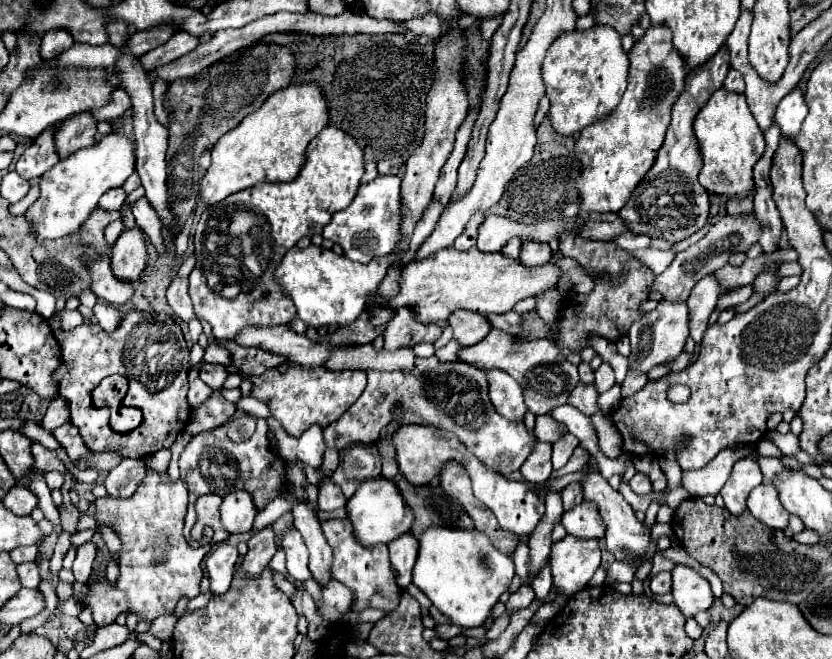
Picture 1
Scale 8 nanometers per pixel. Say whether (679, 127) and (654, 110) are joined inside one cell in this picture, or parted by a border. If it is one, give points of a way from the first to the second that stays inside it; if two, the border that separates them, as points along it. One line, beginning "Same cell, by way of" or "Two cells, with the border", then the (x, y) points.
Two cells, with the border (648, 172), (656, 159), (657, 151), (663, 146), (665, 135), (671, 122), (671, 109), (684, 89), (685, 73), (687, 71)

